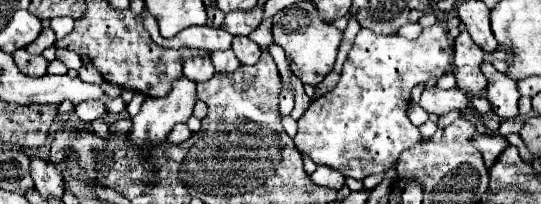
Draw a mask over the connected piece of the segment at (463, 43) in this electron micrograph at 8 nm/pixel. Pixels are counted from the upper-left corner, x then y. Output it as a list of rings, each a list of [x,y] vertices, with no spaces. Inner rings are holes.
[[[464,30],[454,40],[454,60],[452,60],[452,72],[458,80],[458,88],[468,94],[478,94],[486,90],[486,78],[480,70],[484,58],[484,50],[476,46],[470,38],[470,34]]]

